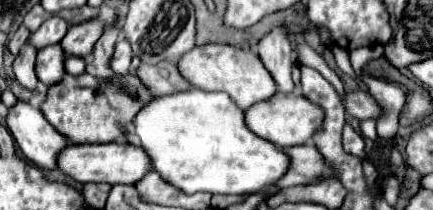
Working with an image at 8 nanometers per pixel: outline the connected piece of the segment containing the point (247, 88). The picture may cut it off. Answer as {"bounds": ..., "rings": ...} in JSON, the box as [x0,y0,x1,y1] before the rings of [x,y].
{"bounds":[178,43,278,109],"rings":[[[210,43],[210,45],[194,47],[194,51],[186,53],[178,61],[178,65],[180,65],[182,75],[186,79],[190,79],[190,83],[194,83],[198,89],[224,91],[242,109],[250,109],[252,105],[260,103],[264,99],[270,99],[278,91],[278,85],[276,85],[274,77],[264,67],[264,63],[258,57],[258,53],[256,51],[250,51],[250,49],[238,49],[238,47],[232,47],[232,45]]]}

